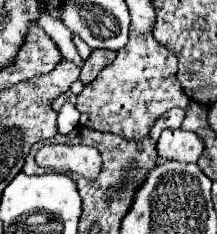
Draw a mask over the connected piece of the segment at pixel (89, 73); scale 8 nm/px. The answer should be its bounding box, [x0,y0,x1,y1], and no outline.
[81,49,115,85]

